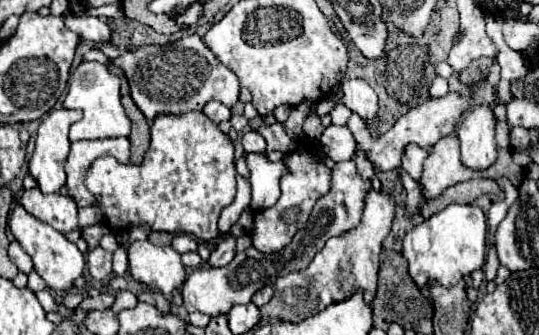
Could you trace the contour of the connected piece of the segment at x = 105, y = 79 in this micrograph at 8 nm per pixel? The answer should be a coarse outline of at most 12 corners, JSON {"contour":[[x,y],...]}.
{"contour":[[81,62],[63,106],[81,110],[69,140],[129,136],[119,78]]}

